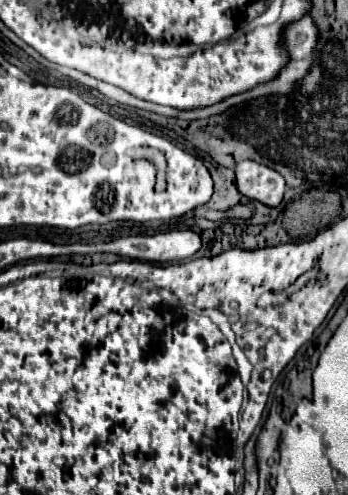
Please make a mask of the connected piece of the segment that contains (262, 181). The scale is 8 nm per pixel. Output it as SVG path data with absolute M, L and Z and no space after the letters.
M247 159L237 163L235 177L241 195L269 207L277 207L281 203L285 193L285 179L277 171Z

